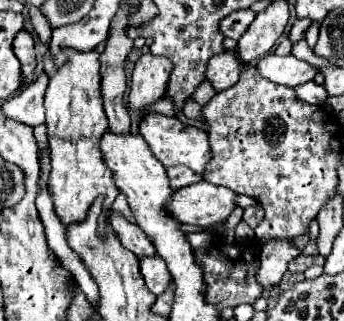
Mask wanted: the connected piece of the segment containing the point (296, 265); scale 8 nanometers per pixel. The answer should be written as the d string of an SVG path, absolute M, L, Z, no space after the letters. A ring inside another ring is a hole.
M300 254L297 258L293 258L293 260L289 262L289 272L305 272L309 266L324 266L325 260L321 255L308 256Z

